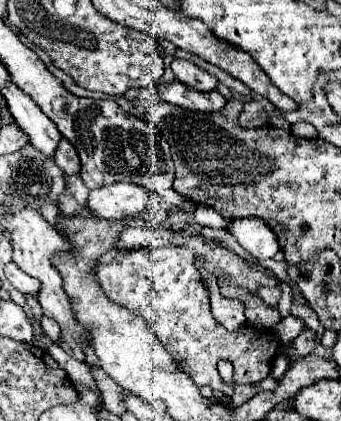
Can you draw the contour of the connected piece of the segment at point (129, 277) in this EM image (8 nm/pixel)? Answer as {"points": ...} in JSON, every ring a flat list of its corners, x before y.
{"points":[[186,245,120,251,112,263,98,265,96,275,108,299,138,313,162,341,176,365,188,373,198,387,208,385,222,395,232,393,234,385,226,387,216,369,218,361,230,361,234,365,236,383,262,381,270,375,272,361,282,349,278,333,272,329,254,329,250,325,242,325,238,331,224,329,210,311,210,295,204,289,202,277,194,267,192,251]]}

